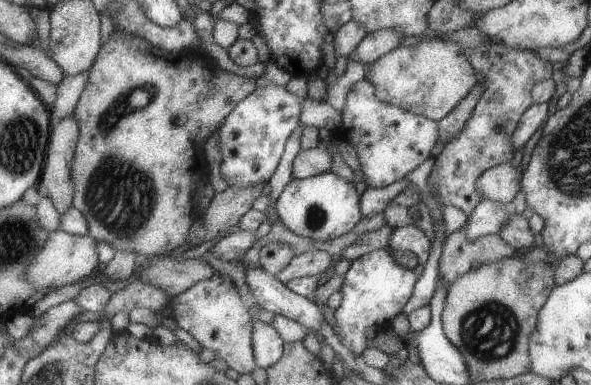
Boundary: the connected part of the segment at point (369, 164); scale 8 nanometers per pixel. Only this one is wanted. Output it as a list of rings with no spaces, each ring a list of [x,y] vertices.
[[[366,79],[350,84],[348,90],[341,111],[342,122],[335,135],[346,139],[356,150],[360,170],[369,188],[398,181],[431,156],[430,150],[438,136],[437,123],[378,100],[373,84]]]

